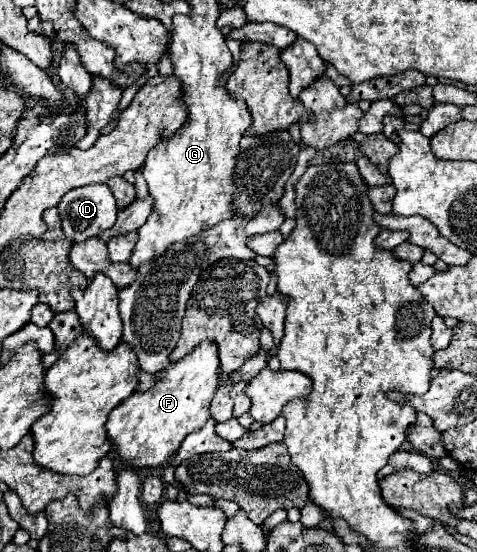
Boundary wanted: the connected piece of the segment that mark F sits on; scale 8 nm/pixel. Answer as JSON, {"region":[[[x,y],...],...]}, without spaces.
{"region":[[[213,341],[199,343],[187,357],[155,373],[155,385],[145,393],[133,393],[113,409],[107,419],[107,431],[121,461],[129,467],[159,467],[177,449],[183,439],[201,429],[211,417],[209,403],[219,387],[219,351]]]}

